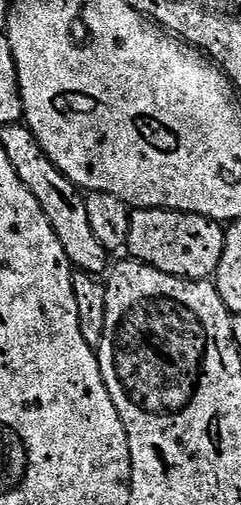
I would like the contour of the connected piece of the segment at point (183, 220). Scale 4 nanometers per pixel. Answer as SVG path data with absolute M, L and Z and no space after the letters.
M136 208L131 215L126 252L134 260L144 261L157 271L165 271L174 277L185 277L188 281L202 281L210 278L221 263L225 247L225 229L220 222L210 221L196 213L180 213L177 209L141 209Z

